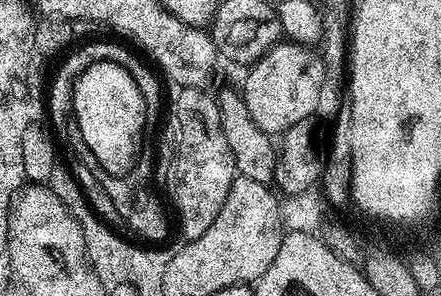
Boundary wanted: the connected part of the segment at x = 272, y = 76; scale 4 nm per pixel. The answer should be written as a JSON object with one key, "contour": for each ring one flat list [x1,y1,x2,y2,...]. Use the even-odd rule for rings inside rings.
{"contour":[[278,42,269,48,251,65,248,65,245,76,243,95,247,102,247,110,251,118,255,118,255,126,274,138,280,137,295,122,303,122,303,118,314,115,323,99,322,83,324,78,324,62,320,51,308,44,294,42]]}

